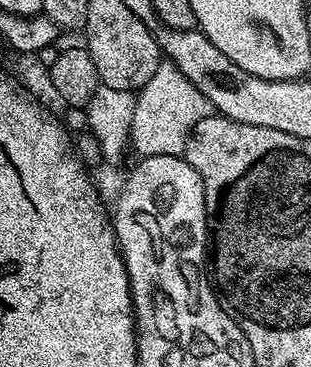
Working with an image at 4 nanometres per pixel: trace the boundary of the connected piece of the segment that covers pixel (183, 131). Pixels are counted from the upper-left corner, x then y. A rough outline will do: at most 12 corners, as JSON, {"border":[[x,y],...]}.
{"border":[[168,60],[137,92],[136,155],[183,156],[209,101]]}

